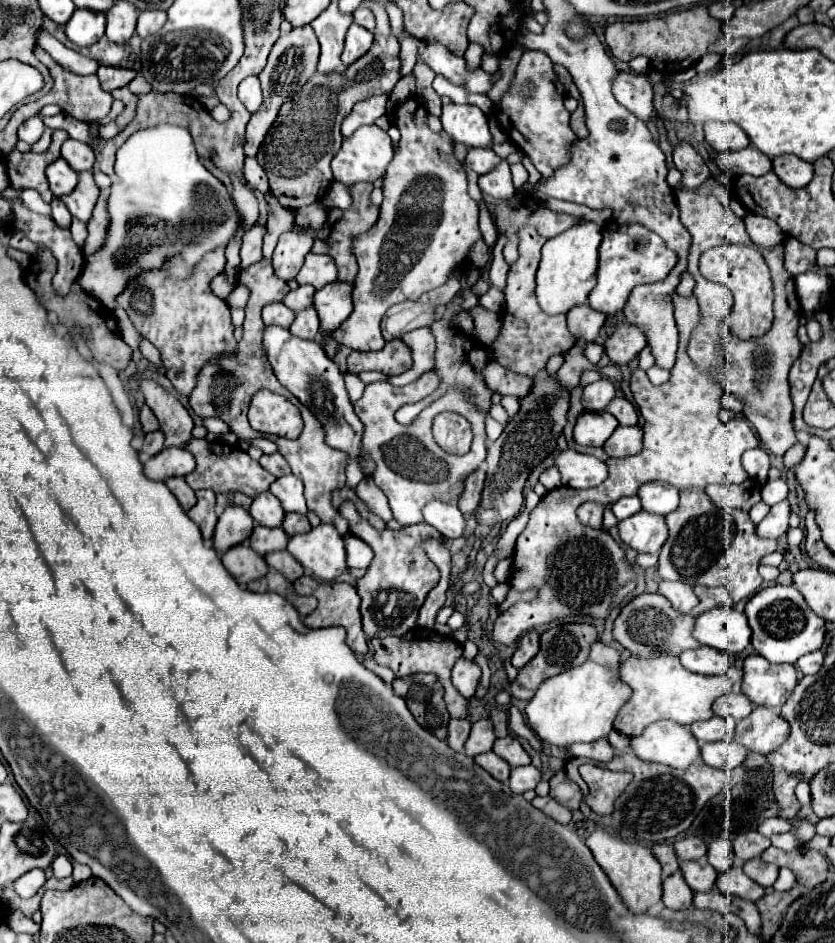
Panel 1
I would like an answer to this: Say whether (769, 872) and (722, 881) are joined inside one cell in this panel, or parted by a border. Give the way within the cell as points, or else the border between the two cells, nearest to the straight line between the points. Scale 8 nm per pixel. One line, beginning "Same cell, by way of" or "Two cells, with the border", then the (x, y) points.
Two cells, with the border (744, 863), (743, 872), (753, 882), (767, 890)

